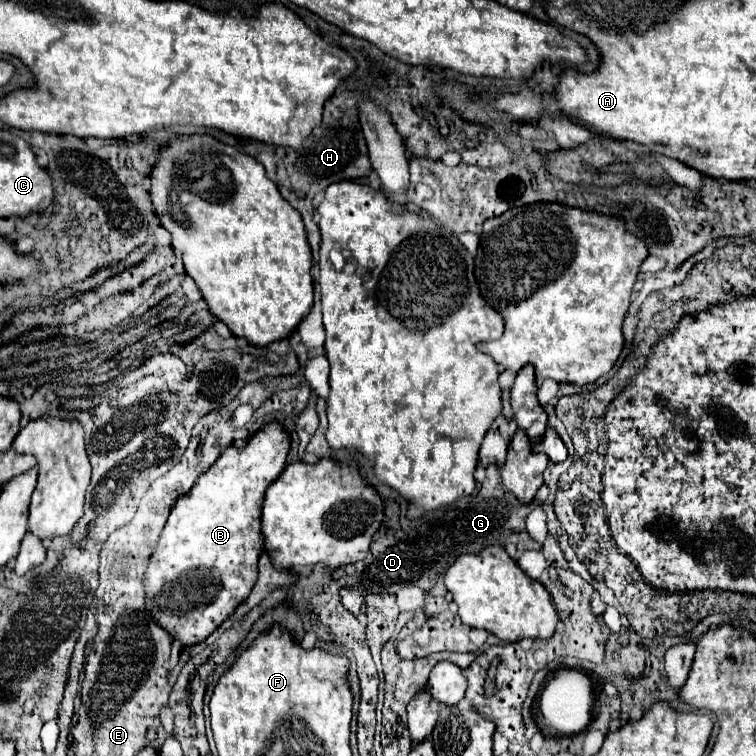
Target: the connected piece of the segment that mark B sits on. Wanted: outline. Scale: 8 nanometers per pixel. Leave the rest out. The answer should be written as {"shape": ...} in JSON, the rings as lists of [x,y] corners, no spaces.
{"shape":[[[271,422],[259,428],[243,448],[229,446],[219,460],[209,468],[189,494],[181,496],[171,508],[169,520],[161,532],[157,548],[151,556],[149,568],[145,572],[147,590],[147,610],[155,622],[165,628],[173,638],[179,638],[183,646],[193,646],[203,642],[223,620],[227,620],[235,608],[249,596],[257,582],[257,560],[263,552],[261,534],[261,508],[263,496],[269,484],[283,472],[285,458],[291,446],[289,432]]]}

